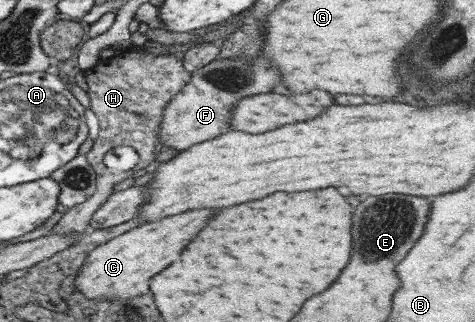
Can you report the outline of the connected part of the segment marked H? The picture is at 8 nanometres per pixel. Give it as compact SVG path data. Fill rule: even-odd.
M135 46L124 52L117 51L115 56L98 61L92 69L85 72L90 110L95 114L99 126L97 137L84 155L87 164L96 174L95 191L84 202L70 207L63 213L50 233L75 237L84 233L88 230L93 211L97 211L99 205L103 205L103 201L112 195L113 187L123 179L131 177L135 169L149 165L160 154L160 150L165 148L159 142L159 132L157 132L161 123L161 113L171 96L181 91L189 82L190 73L183 69L181 60L176 59L174 55L152 56L151 53L157 53L157 51L149 49L146 52L141 46ZM118 145L133 147L139 156L135 169L116 172L103 167L102 155Z

